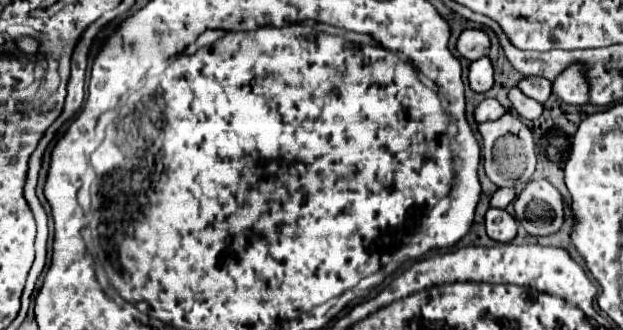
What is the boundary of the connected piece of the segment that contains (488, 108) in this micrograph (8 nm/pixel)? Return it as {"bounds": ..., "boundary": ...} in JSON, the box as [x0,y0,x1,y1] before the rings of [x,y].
{"bounds":[476,100,506,122],"boundary":[[[484,100],[482,104],[478,104],[476,108],[476,122],[486,122],[486,120],[496,120],[502,114],[506,114],[506,108],[498,102],[498,100]]]}

